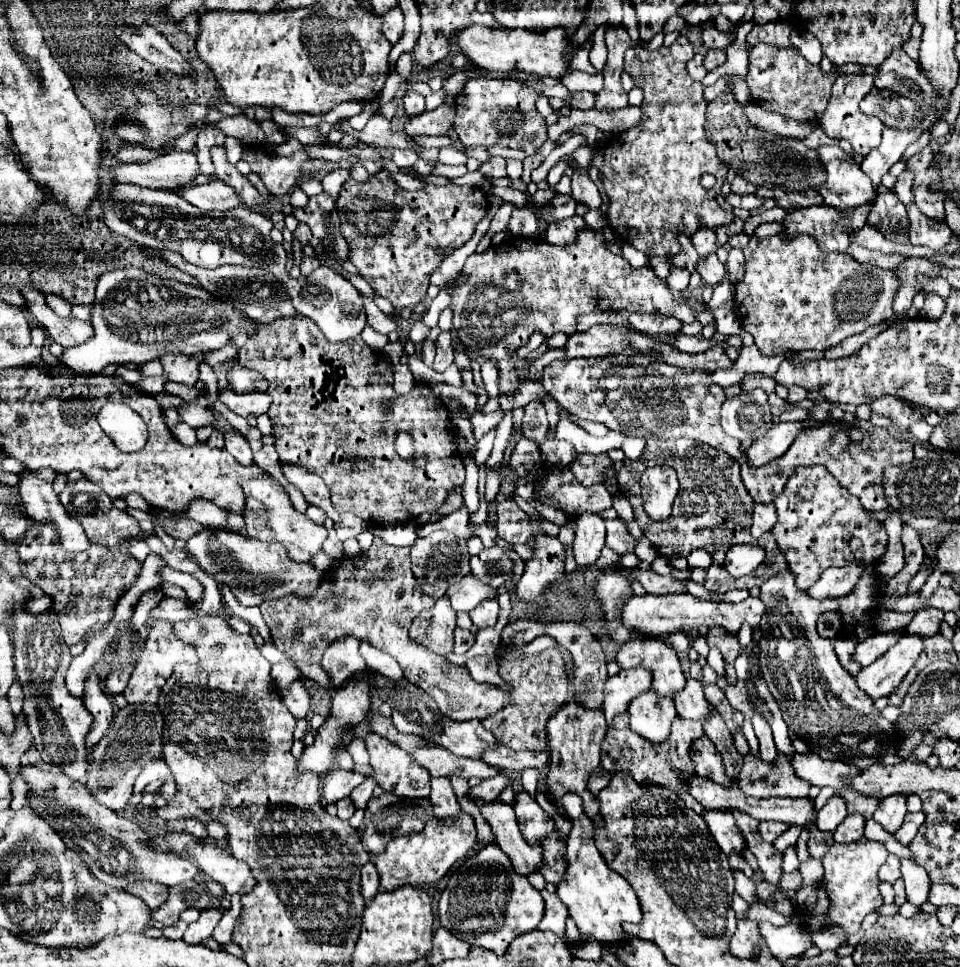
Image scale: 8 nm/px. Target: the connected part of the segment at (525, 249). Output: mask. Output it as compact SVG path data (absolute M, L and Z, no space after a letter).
M589 227L567 247L555 247L543 239L511 237L481 255L471 255L461 277L445 287L451 289L453 327L465 351L495 361L499 367L499 395L517 393L518 371L511 355L527 343L533 331L541 331L547 337L559 331L573 335L577 315L609 309L673 315L685 323L695 321L695 309L675 301L667 283L653 269L633 269L621 255L613 255L605 247L601 231L591 231Z

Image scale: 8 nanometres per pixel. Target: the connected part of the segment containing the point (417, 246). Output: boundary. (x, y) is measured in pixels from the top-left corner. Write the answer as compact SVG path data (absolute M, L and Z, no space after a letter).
M379 171L377 175L371 175L369 181L347 181L343 189L339 191L337 199L337 213L341 219L341 235L345 237L349 245L349 261L357 267L357 273L373 287L375 293L389 299L395 311L401 311L405 307L417 305L429 285L431 273L441 265L441 255L437 251L455 251L463 247L475 233L477 223L485 217L487 211L487 197L483 189L477 187L459 187L459 185L427 185L427 189L419 193L409 193L395 185L389 179L387 171Z

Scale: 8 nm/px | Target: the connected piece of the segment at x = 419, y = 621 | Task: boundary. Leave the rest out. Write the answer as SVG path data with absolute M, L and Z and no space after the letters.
M441 597L435 607L421 611L409 629L411 637L429 647L429 643L449 643L455 631L455 611L451 609L449 599Z

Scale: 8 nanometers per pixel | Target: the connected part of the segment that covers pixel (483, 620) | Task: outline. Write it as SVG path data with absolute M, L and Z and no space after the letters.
M497 599L483 601L473 611L469 611L469 617L471 617L473 625L479 627L479 629L493 627L497 623L497 615L499 615L499 603L497 603Z

